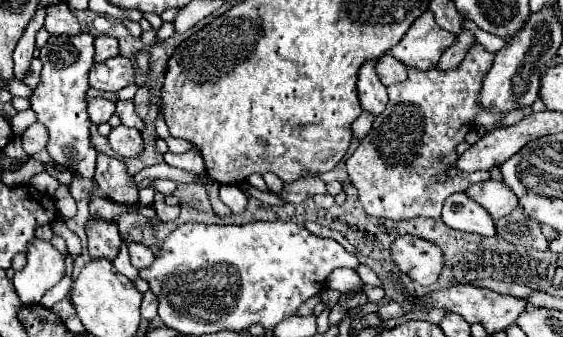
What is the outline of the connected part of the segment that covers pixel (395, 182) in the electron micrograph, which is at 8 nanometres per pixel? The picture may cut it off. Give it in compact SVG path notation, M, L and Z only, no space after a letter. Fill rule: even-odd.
M474 44L466 58L460 62L458 68L454 70L416 70L408 68L408 80L400 84L388 86L388 96L390 102L380 114L380 118L374 120L374 126L370 134L360 142L356 152L346 160L346 168L350 174L350 182L356 186L360 202L364 210L370 216L378 218L390 218L390 220L408 220L416 216L428 216L428 218L438 218L444 200L454 194L454 192L464 192L470 184L488 180L490 174L476 172L476 174L458 174L456 178L448 178L446 182L436 182L436 174L448 166L448 162L456 162L456 146L464 140L464 136L470 132L474 116L480 112L476 106L476 92L480 92L480 82L484 80L484 74L494 64L494 54L484 50L482 44Z

